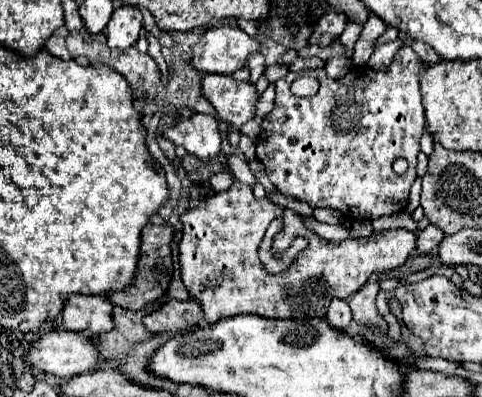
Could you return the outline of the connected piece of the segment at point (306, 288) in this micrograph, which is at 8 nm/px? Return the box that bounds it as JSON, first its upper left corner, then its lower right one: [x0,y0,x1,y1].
[180,181,416,323]

